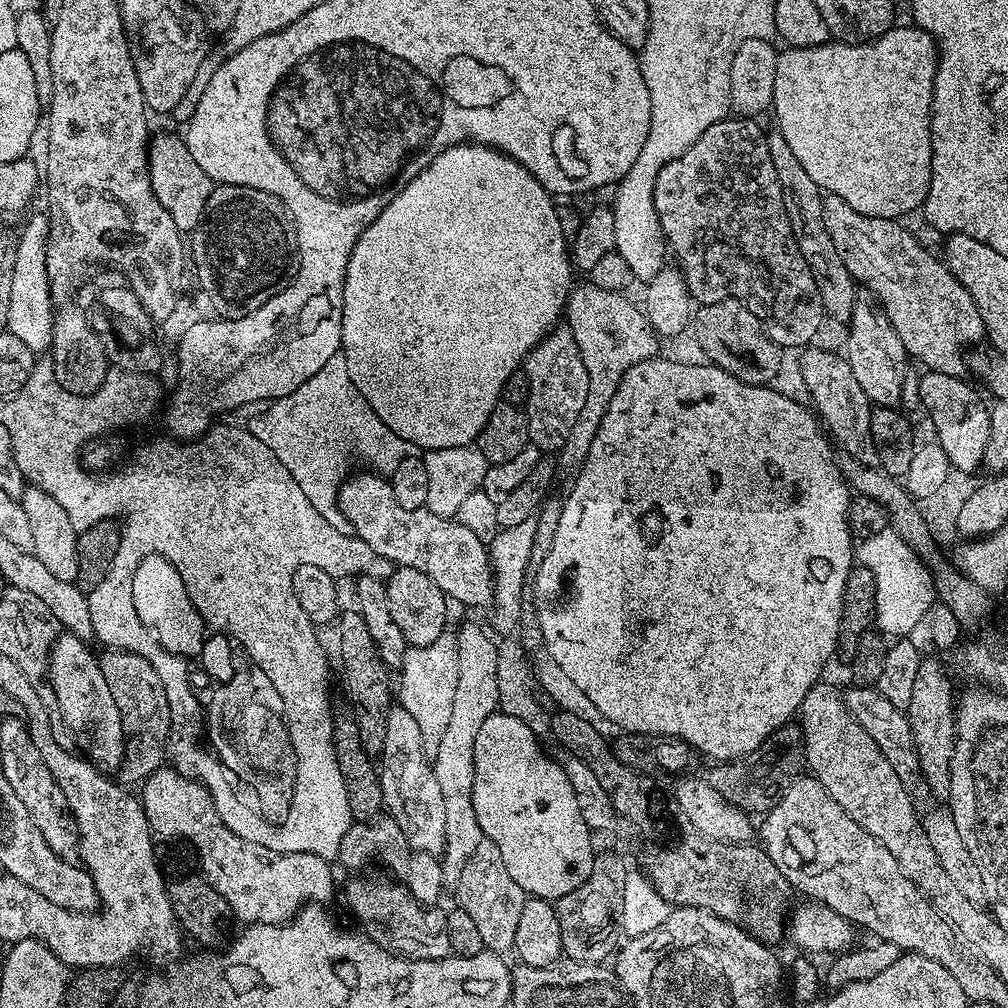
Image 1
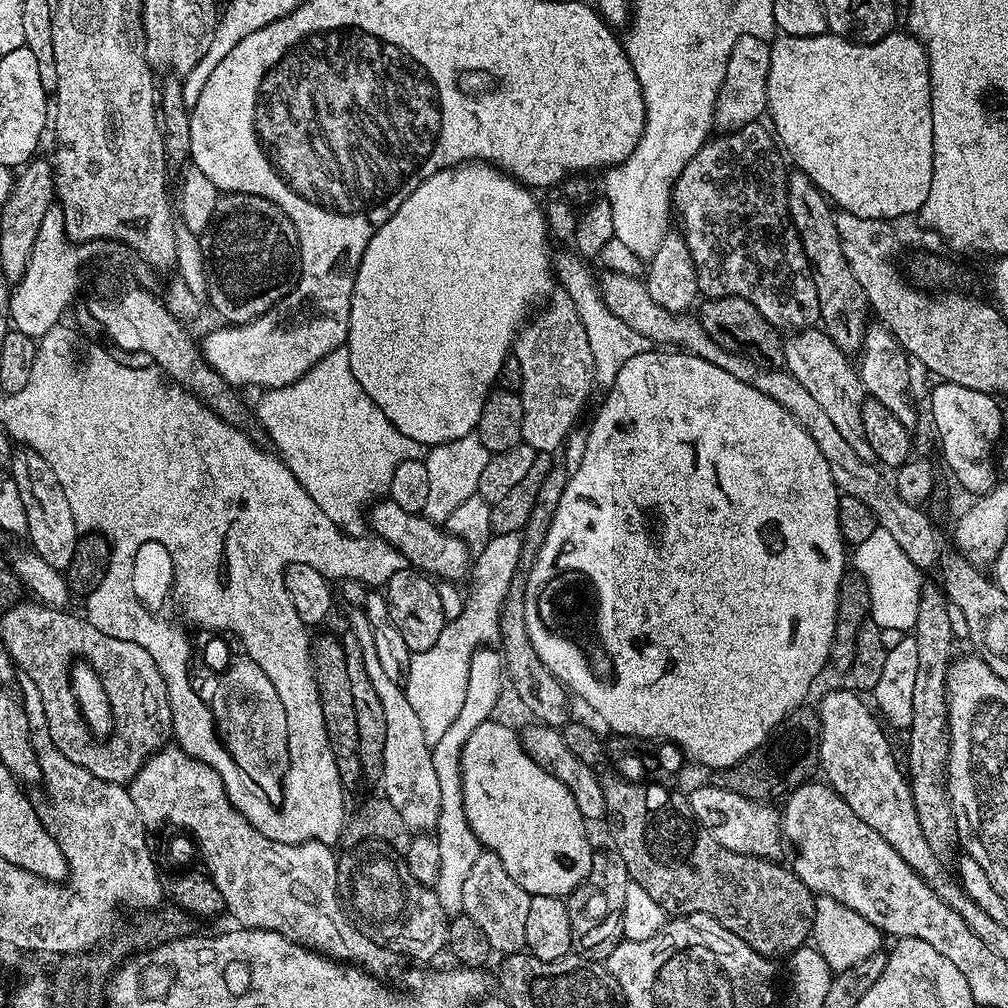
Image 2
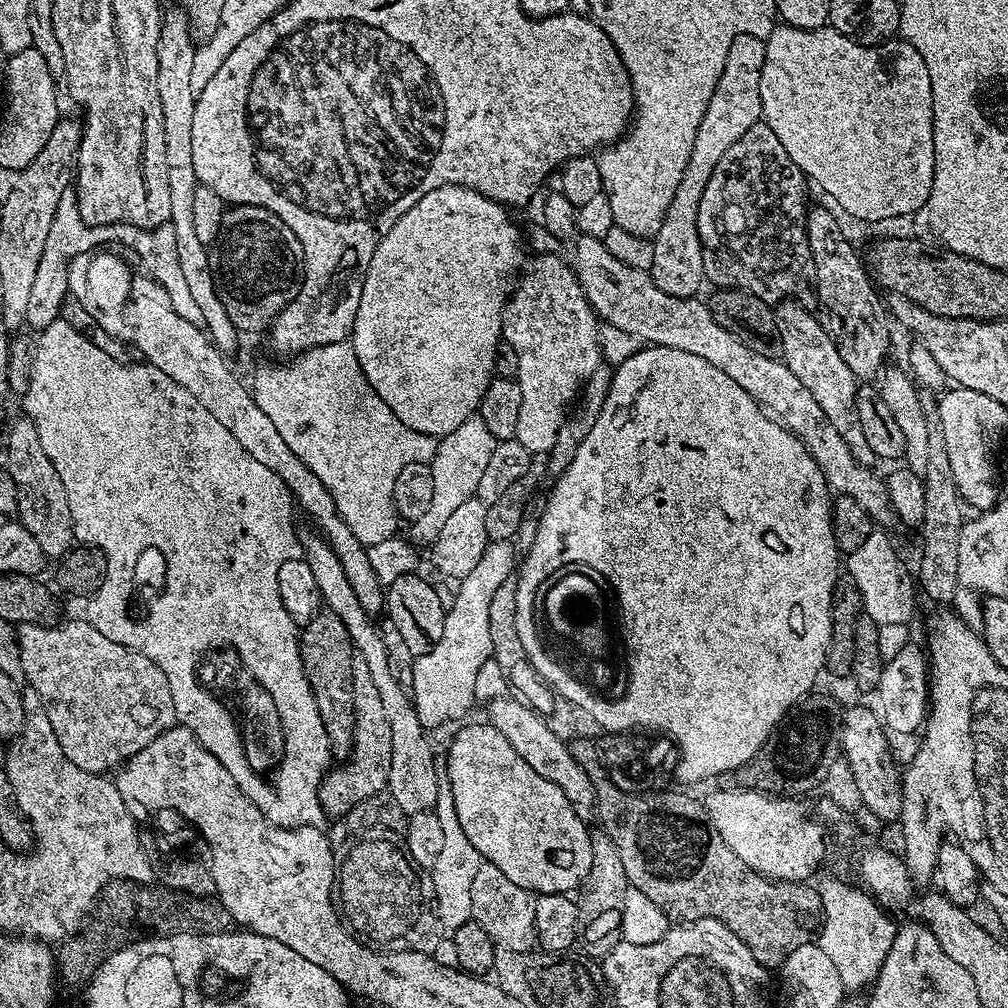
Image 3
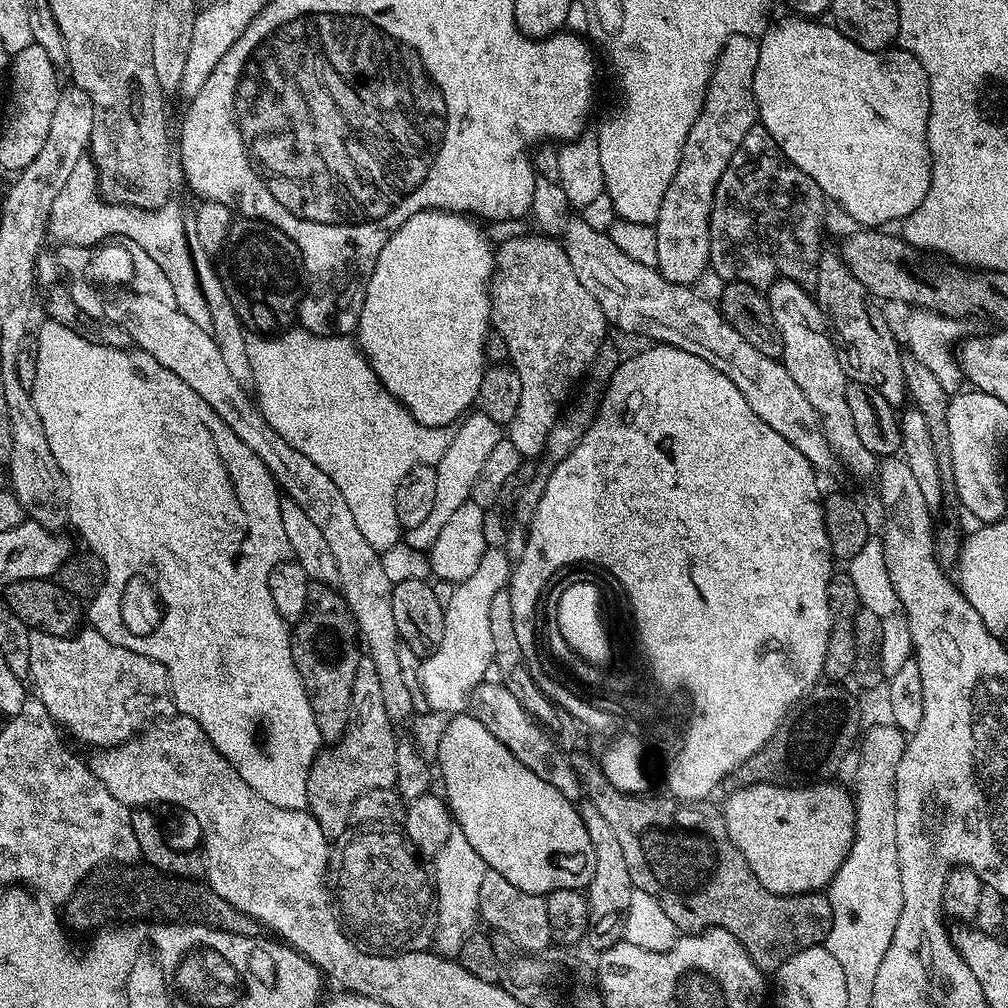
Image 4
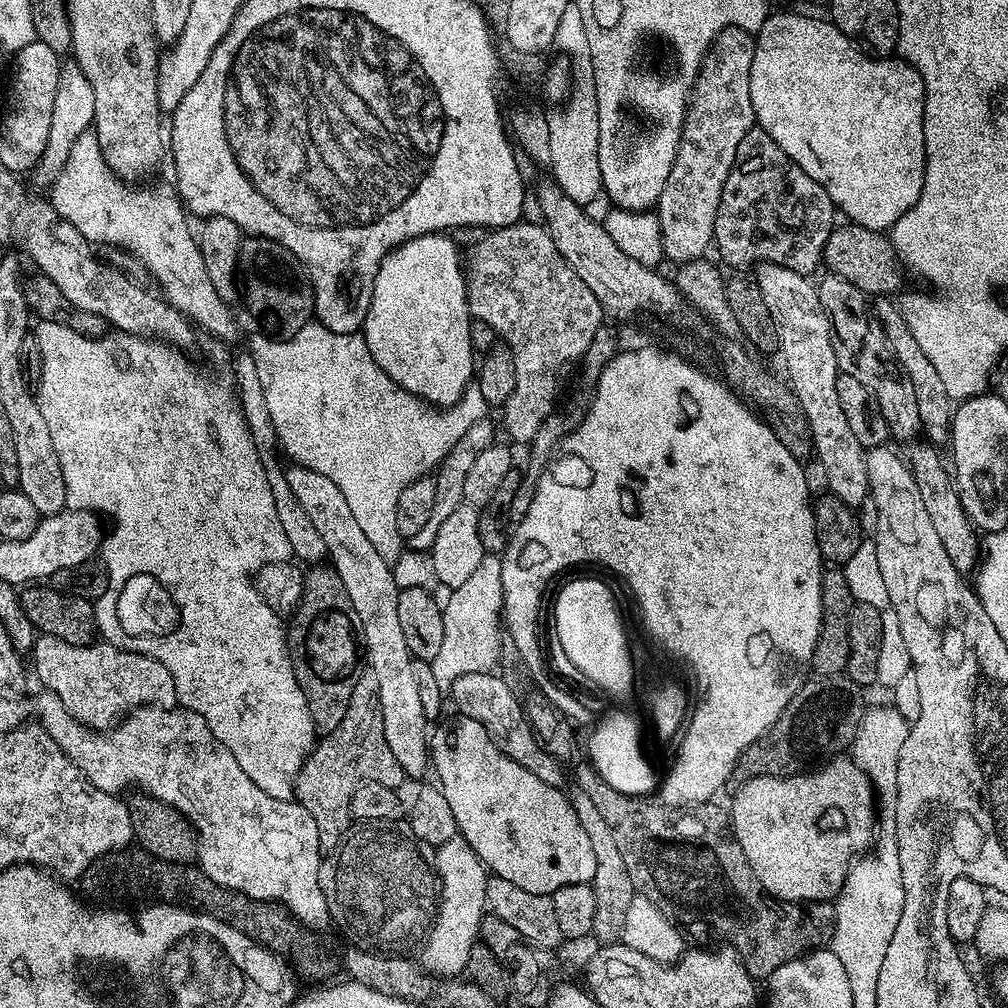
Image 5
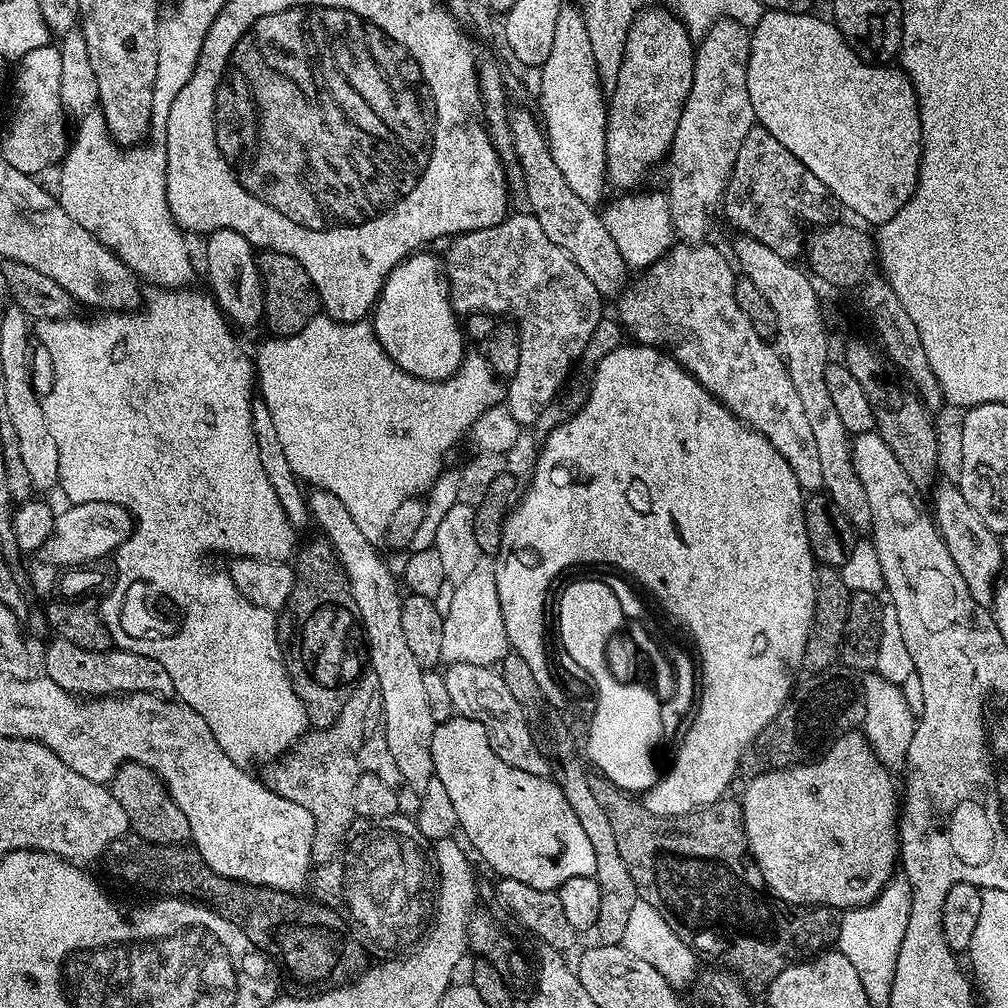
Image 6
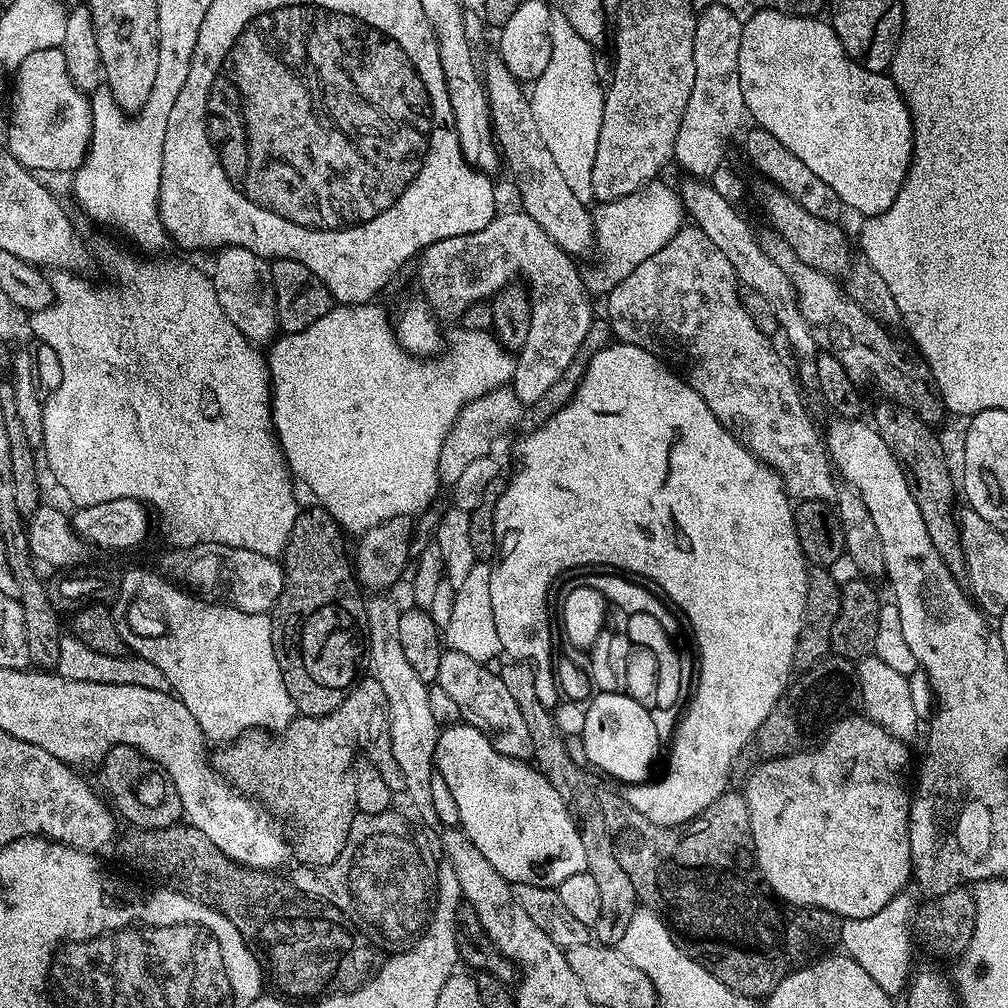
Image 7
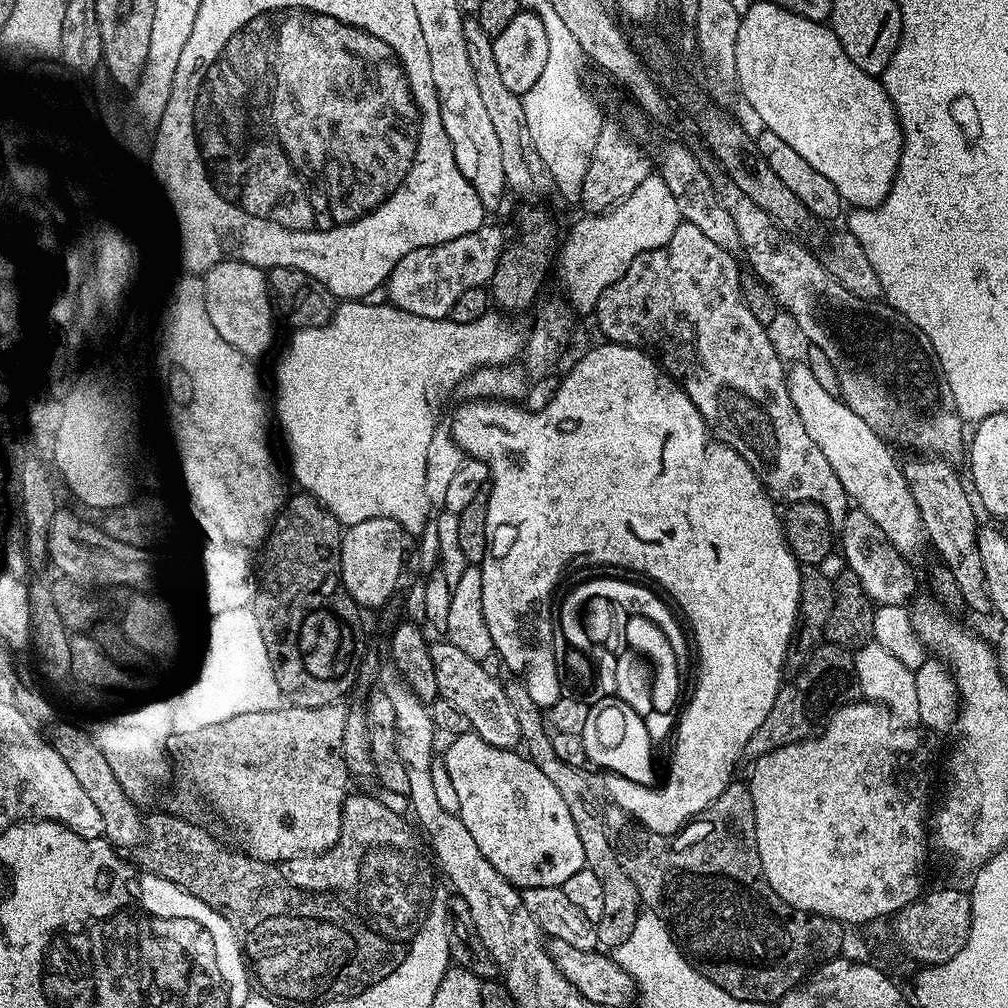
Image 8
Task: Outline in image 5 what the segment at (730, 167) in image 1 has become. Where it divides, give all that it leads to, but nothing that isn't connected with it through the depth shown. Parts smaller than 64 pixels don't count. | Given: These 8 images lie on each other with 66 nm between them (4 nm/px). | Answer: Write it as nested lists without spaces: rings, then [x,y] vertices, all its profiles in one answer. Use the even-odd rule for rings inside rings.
[[[754,126],[738,145],[734,166],[730,174],[726,174],[726,186],[722,186],[722,198],[718,202],[718,214],[714,218],[714,248],[715,251],[720,251],[721,258],[732,267],[732,270],[744,270],[747,269],[744,268],[747,264],[755,265],[757,262],[767,261],[811,277],[812,271],[816,267],[821,267],[824,247],[837,223],[836,216],[838,217],[838,209],[821,184],[814,182],[814,178],[810,178],[810,174],[806,174],[802,166],[795,164],[786,154],[786,150],[782,150],[782,146],[778,146],[778,142],[774,142],[770,134],[766,134],[766,130]],[[740,232],[757,232],[760,236],[773,236],[784,244],[740,244]]]

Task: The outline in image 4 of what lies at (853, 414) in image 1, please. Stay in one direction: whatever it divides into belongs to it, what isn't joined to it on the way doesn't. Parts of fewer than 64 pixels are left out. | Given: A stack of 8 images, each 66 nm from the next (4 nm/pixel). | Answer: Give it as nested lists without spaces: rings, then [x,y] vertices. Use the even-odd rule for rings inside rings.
[[[781,279],[768,285],[766,295],[770,302],[770,314],[774,314],[774,322],[778,322],[778,330],[782,334],[782,363],[786,370],[790,370],[790,378],[798,382],[802,394],[806,394],[810,406],[818,410],[820,424],[843,471],[848,471],[860,480],[868,480],[871,476],[873,479],[878,472],[878,458],[866,450],[866,446],[862,446],[862,441],[858,439],[858,429],[854,426],[854,417],[850,415],[850,406],[846,403],[846,390],[850,381],[838,362],[835,343],[815,295],[801,284]]]

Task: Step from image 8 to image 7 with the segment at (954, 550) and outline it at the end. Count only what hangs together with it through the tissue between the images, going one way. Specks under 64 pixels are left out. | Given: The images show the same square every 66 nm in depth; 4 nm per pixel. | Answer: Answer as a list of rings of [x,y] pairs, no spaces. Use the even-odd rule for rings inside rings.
[[[880,402],[876,408],[874,427],[882,442],[890,446],[894,458],[898,458],[910,486],[910,494],[914,494],[914,502],[918,502],[918,510],[922,510],[922,522],[926,522],[926,530],[930,530],[930,538],[938,554],[942,554],[946,566],[956,577],[963,577],[964,551],[960,545],[960,530],[954,512],[952,516],[952,499],[958,496],[958,488],[952,485],[952,472],[948,469],[948,460],[944,457],[939,438],[932,433],[935,432],[933,425],[900,404]]]

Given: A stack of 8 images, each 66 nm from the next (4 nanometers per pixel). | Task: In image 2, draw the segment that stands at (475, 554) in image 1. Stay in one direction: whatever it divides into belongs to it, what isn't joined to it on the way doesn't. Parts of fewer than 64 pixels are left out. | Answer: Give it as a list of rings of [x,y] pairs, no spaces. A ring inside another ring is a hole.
[[[390,498],[381,499],[372,510],[371,531],[373,528],[376,531],[373,533],[379,539],[390,542],[390,546],[399,550],[411,567],[440,580],[453,582],[460,582],[463,576],[465,579],[469,575],[470,549],[459,537],[445,530],[441,525],[433,524],[423,514],[402,510],[402,506],[398,506]]]

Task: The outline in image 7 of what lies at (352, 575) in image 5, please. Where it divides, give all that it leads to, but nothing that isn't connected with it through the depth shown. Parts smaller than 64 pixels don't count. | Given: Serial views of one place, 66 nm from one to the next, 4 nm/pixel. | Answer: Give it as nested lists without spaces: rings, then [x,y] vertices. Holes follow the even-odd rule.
[[[392,600],[367,601],[368,627],[366,629],[366,660],[372,663],[371,675],[382,682],[382,690],[386,701],[386,727],[390,734],[390,750],[394,754],[394,762],[402,770],[402,778],[406,778],[407,795],[412,795],[416,808],[430,822],[436,820],[434,806],[430,798],[430,778],[434,771],[436,758],[436,739],[441,729],[436,724],[433,712],[430,711],[428,697],[429,685],[418,674],[414,674],[414,666],[406,658],[402,650],[402,641],[398,635],[398,618],[401,609],[396,608]]]

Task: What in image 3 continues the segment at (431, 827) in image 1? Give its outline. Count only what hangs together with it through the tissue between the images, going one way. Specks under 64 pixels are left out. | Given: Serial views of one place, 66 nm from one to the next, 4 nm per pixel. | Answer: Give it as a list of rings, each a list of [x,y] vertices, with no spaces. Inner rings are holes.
[[[314,535],[301,541],[302,558],[313,571],[314,582],[318,585],[323,605],[335,616],[342,618],[342,626],[346,626],[346,634],[350,634],[355,655],[361,656],[368,669],[370,678],[374,678],[374,687],[382,698],[382,707],[386,709],[386,718],[390,718],[390,778],[386,789],[387,795],[402,806],[405,814],[426,812],[435,809],[438,798],[438,765],[432,753],[432,744],[428,741],[429,733],[424,723],[418,718],[416,705],[409,689],[400,685],[395,676],[394,667],[388,664],[386,646],[383,645],[381,629],[371,621],[370,614],[362,610],[361,603],[354,595],[354,590],[347,581],[345,570],[338,562],[338,556],[323,537]]]

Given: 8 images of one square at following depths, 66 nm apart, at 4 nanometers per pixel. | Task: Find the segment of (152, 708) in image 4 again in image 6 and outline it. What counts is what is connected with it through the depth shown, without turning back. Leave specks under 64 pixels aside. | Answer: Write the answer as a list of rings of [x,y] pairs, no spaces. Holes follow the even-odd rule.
[[[52,638],[48,649],[45,650],[42,672],[54,682],[58,682],[62,690],[77,693],[84,698],[103,696],[109,690],[120,689],[164,694],[170,688],[166,666],[154,662],[154,658],[146,658],[142,654],[123,650],[112,650],[105,656],[105,653],[82,650],[74,646],[74,642],[66,642],[59,638]]]

